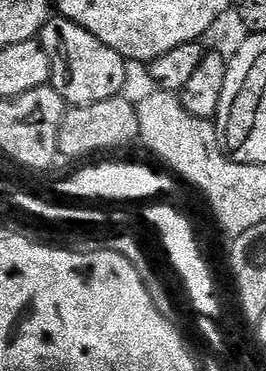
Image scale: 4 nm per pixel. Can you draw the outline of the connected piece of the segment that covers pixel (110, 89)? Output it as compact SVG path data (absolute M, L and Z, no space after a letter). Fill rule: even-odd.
M53 16L40 29L38 41L46 56L50 56L50 85L69 107L98 104L102 100L118 98L125 93L129 63L118 52L114 52L110 44L102 44L98 36L86 32L86 28L74 24L68 18Z

